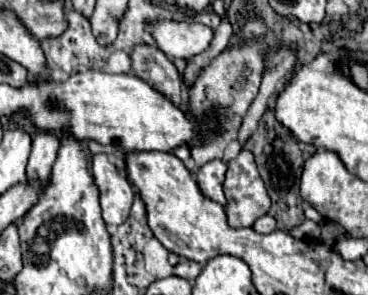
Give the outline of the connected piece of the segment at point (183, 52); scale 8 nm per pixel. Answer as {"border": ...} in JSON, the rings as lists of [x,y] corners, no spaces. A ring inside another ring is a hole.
{"border":[[[161,20],[147,26],[161,52],[171,58],[191,58],[209,48],[213,30],[199,22],[173,22]]]}

